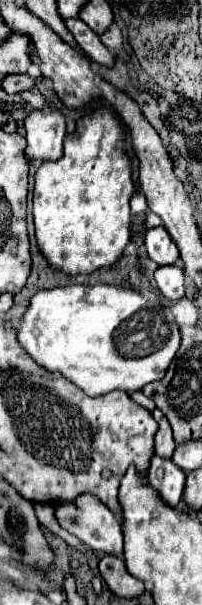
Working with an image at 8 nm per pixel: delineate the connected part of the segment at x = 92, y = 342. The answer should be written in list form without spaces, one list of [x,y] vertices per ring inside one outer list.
[[[82,284],[36,292],[24,314],[24,324],[18,330],[18,340],[36,362],[40,362],[50,372],[64,374],[88,396],[100,396],[112,390],[124,390],[130,394],[144,388],[152,380],[164,378],[172,358],[180,348],[180,328],[170,308],[160,306],[158,302],[156,308],[152,308],[150,300],[134,290],[108,284]]]

